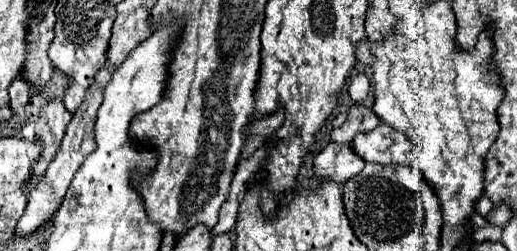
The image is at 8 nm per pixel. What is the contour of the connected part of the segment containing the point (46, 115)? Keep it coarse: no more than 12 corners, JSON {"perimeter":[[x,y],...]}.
{"perimeter":[[61,101],[41,111],[35,137],[43,151],[32,168],[45,174],[71,115]]}

